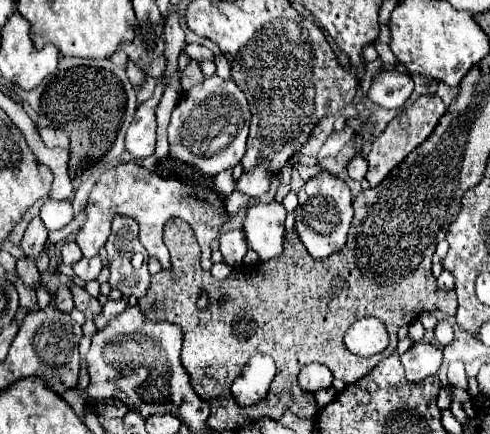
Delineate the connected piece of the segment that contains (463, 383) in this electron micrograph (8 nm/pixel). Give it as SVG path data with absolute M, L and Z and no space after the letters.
M461 361L449 363L449 382L453 387L461 387L467 391L467 375L465 375L465 365Z

